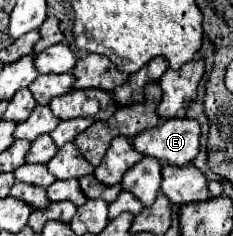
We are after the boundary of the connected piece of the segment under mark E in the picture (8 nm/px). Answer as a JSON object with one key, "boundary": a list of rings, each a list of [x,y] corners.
{"boundary":[[[171,118],[159,128],[137,134],[131,144],[143,156],[153,156],[171,166],[185,166],[199,152],[199,134],[197,120]]]}

